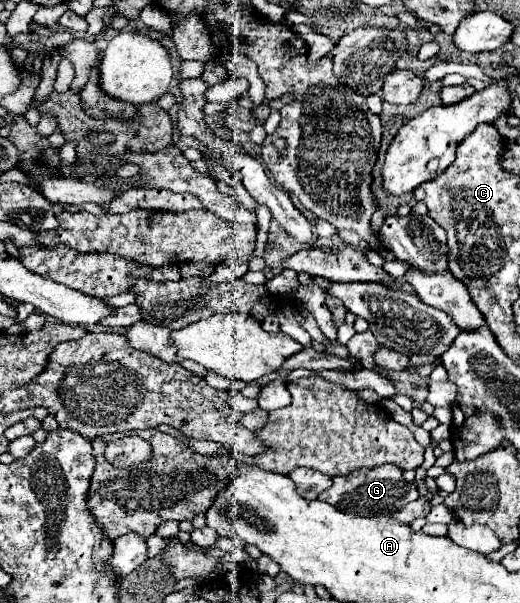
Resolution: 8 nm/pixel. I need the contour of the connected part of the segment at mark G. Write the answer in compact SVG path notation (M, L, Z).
M383 464L377 468L357 468L349 476L335 476L333 486L321 492L319 500L337 506L341 512L357 516L383 516L401 510L405 504L417 500L417 488L413 482L405 482L403 470L395 464Z

